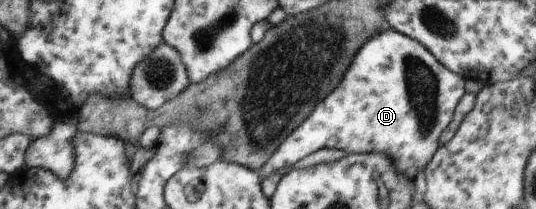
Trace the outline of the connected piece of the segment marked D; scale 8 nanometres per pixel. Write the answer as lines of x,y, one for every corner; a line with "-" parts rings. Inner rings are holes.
394,30
380,32
360,48
340,86
314,108
314,112
304,124
300,124
281,142
258,170
259,174
263,178
280,170
288,171
308,154
322,149
338,149
346,155
354,152
386,154
396,162
396,168
402,174
415,180
416,174
424,171
428,160
432,160
441,145
439,138
454,118
455,108
465,93
464,86
465,79
438,62
417,40

